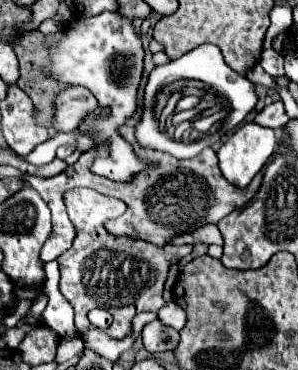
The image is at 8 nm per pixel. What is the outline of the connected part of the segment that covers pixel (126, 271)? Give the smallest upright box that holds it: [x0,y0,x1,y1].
[57,189,191,339]

